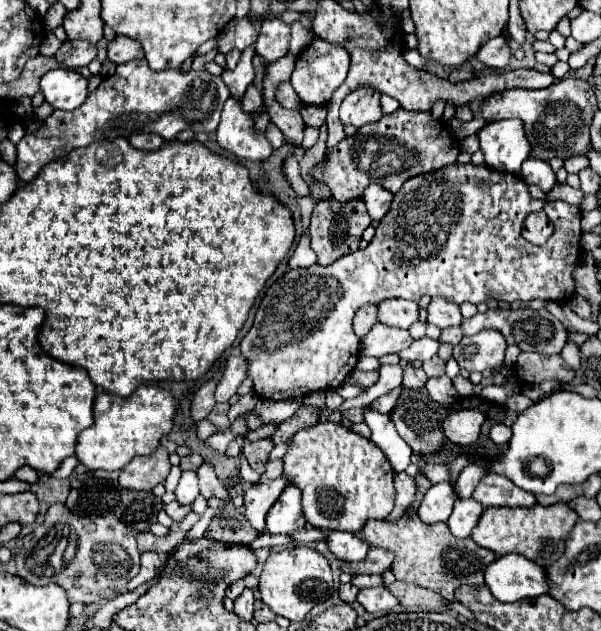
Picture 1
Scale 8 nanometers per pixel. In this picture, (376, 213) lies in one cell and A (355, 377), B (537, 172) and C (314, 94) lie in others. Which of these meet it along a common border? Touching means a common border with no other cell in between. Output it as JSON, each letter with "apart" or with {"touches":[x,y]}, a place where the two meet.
{"A":"apart","B":"apart","C":"apart"}

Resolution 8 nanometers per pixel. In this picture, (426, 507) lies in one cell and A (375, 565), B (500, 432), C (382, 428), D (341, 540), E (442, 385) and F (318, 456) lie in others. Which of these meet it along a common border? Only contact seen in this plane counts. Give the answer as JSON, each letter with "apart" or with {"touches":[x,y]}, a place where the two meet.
{"A":"apart","B":"apart","C":"apart","D":"apart","E":"apart","F":"apart"}

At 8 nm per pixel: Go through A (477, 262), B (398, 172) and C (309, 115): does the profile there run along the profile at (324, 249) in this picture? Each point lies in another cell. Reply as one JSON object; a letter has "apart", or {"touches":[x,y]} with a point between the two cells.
{"A":{"touches":[337,259]},"B":{"touches":[345,201]},"C":"apart"}

